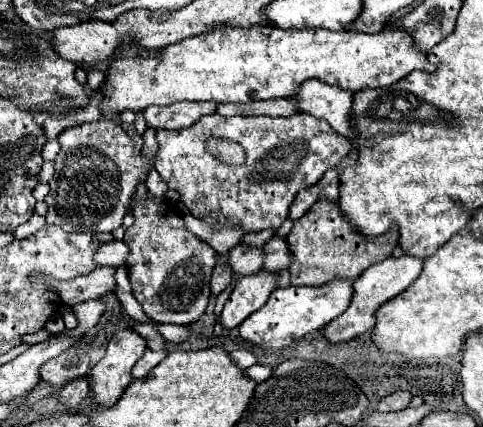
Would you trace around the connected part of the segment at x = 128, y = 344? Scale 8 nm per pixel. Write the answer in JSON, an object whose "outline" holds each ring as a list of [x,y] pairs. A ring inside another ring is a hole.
{"outline":[[[119,330],[113,334],[113,338],[107,344],[105,356],[91,370],[91,388],[93,388],[93,404],[95,406],[113,406],[119,400],[125,386],[131,384],[131,380],[133,380],[131,368],[143,356],[145,348],[147,348],[145,338],[133,330]]]}

